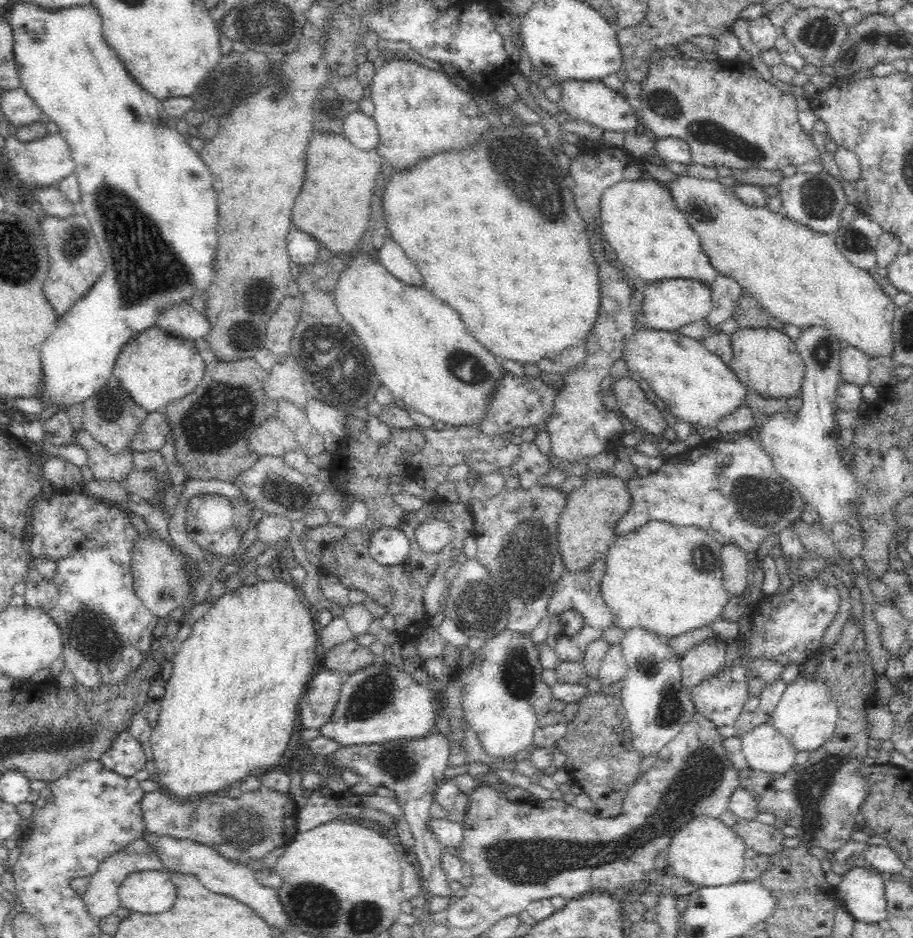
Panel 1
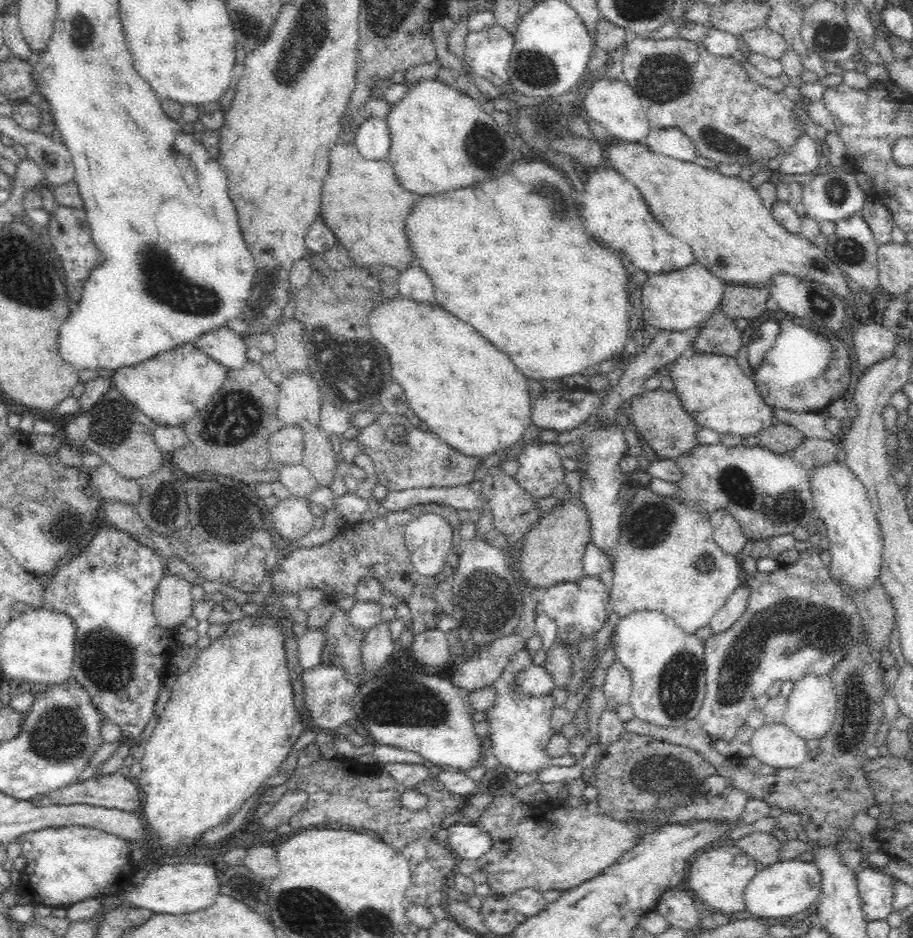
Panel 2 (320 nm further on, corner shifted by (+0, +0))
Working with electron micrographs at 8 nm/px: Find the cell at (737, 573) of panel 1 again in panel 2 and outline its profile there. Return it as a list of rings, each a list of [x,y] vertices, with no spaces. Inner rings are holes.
[[[720,510],[718,513],[710,514],[708,519],[713,528],[714,540],[728,556],[736,557],[744,550],[747,538],[735,518]]]

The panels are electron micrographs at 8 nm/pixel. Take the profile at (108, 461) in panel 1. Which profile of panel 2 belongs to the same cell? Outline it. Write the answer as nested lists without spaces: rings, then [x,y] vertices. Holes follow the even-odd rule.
[[[107,462],[100,463],[88,471],[92,489],[101,501],[116,500],[134,505],[140,500],[140,486],[136,479],[124,478]]]

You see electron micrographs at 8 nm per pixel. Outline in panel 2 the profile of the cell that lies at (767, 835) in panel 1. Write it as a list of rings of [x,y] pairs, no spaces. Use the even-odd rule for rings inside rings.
[[[750,832],[744,838],[734,842],[734,845],[752,856],[757,863],[764,866],[775,864],[778,861],[778,852],[781,848],[780,840],[776,840],[772,833]]]

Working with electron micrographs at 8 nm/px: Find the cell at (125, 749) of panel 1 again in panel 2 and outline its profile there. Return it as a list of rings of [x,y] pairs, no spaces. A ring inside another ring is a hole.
[[[98,524],[98,528],[92,532],[92,540],[84,544],[84,548],[78,550],[76,554],[72,554],[68,559],[58,564],[52,572],[50,580],[46,582],[46,588],[43,588],[42,608],[46,608],[46,610],[60,610],[60,612],[68,614],[70,620],[74,622],[74,628],[76,628],[76,636],[74,638],[75,655],[71,668],[72,679],[82,686],[85,692],[89,694],[94,706],[102,714],[106,714],[108,719],[118,726],[121,736],[124,738],[136,738],[136,736],[141,736],[144,728],[146,728],[146,725],[150,722],[154,698],[156,698],[156,692],[158,692],[160,682],[162,682],[162,676],[158,676],[158,674],[160,674],[160,670],[162,670],[162,672],[166,670],[166,666],[168,666],[168,654],[166,654],[166,652],[168,652],[168,646],[174,642],[170,630],[158,625],[156,617],[153,615],[152,608],[152,597],[157,582],[165,571],[165,558],[158,553],[155,548],[146,545],[146,543],[142,543],[140,538],[136,537],[136,535],[130,535],[127,532],[118,530],[113,525]]]

